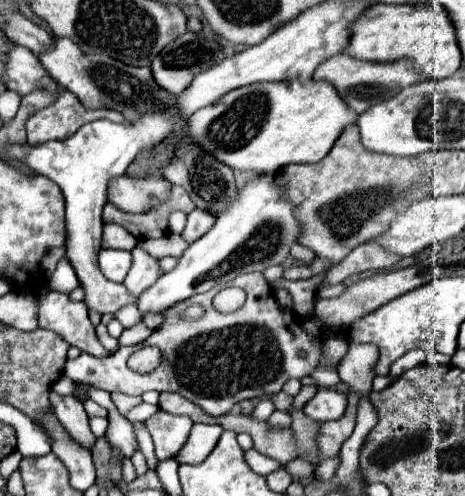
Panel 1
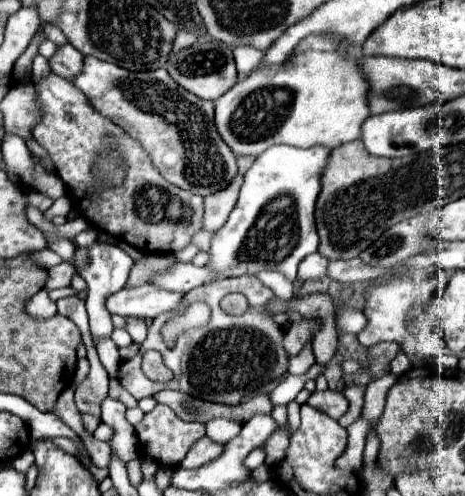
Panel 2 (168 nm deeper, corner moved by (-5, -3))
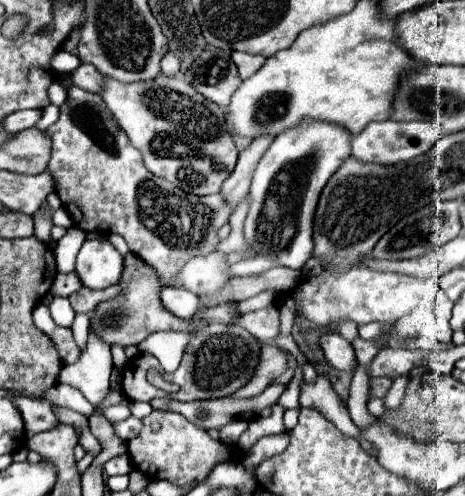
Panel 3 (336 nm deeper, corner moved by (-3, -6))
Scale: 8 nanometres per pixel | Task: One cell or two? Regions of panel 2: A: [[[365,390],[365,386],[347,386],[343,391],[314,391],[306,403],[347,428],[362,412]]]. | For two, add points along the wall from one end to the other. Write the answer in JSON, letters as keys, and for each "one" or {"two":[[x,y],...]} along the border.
{"A":{"two":[[342,391],[342,394],[347,399],[347,409],[337,419]]}}

